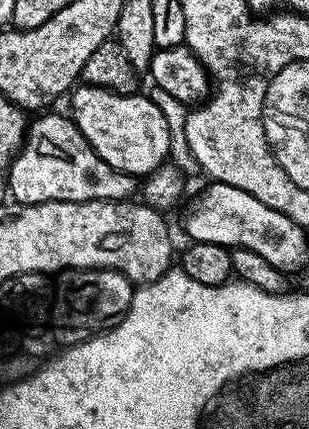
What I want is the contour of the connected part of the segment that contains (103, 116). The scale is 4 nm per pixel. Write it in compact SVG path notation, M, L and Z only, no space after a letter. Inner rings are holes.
M78 85L72 91L71 117L91 148L111 168L124 174L148 176L166 165L171 148L171 132L163 112L144 93L116 94L98 86Z

